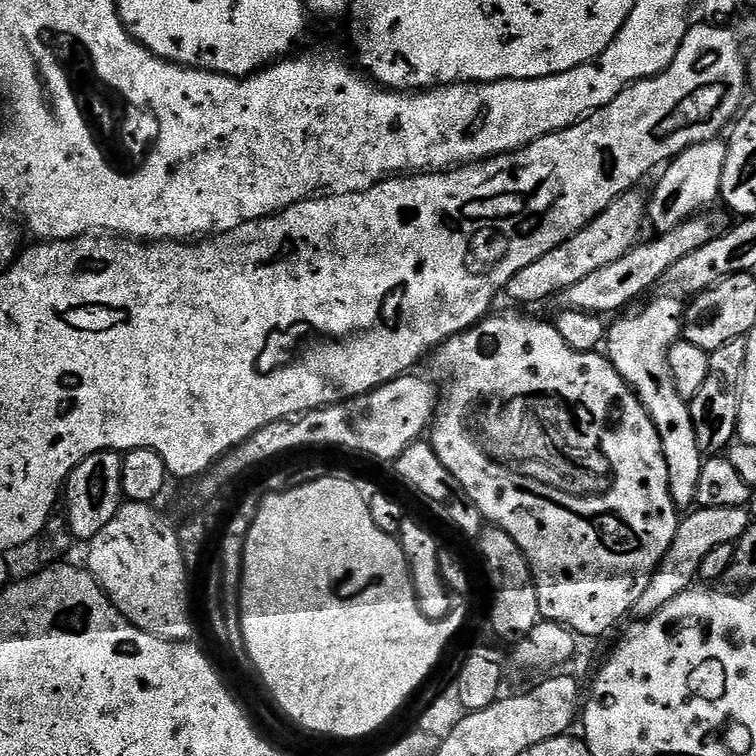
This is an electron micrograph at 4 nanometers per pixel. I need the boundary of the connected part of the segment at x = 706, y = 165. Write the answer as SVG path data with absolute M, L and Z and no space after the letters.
M717 138L690 146L685 152L669 160L659 173L660 181L657 182L652 196L650 192L650 199L646 204L647 223L653 224L657 233L669 232L674 230L674 226L682 226L682 222L701 215L712 203L717 203L720 200L722 170L726 166L727 153L727 143Z

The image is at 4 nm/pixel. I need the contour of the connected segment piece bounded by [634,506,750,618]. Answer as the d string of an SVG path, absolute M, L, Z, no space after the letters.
M714 506L713 508L697 507L689 511L683 517L674 534L674 542L670 542L670 550L662 558L662 562L656 567L656 572L650 578L650 586L638 598L634 609L635 615L640 618L653 616L666 602L678 598L678 594L689 591L692 583L697 583L702 566L702 558L710 554L710 550L718 550L718 546L727 544L735 545L742 538L750 523L747 507L738 506Z

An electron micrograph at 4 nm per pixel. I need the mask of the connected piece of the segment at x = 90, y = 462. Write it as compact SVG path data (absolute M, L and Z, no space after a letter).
M99 452L90 454L75 468L66 481L62 492L63 503L68 503L66 515L73 537L77 541L91 542L100 531L118 514L120 505L125 503L122 490L122 466L124 461L121 453Z

